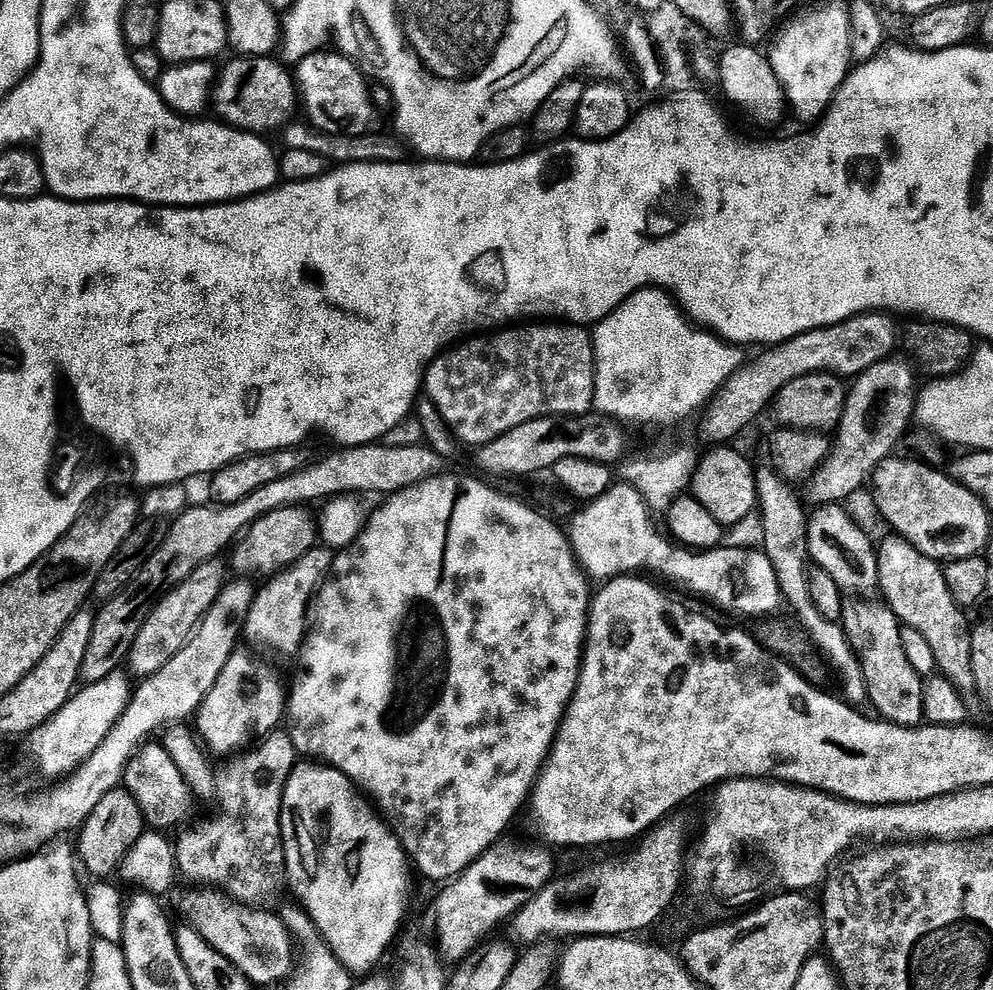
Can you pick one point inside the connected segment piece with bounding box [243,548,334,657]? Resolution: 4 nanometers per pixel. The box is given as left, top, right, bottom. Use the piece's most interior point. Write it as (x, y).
(280, 616)

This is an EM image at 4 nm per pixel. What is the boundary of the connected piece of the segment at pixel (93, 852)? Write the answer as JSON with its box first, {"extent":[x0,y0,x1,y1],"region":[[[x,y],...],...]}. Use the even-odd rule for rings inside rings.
{"extent":[76,787,146,880],"region":[[[117,787],[106,794],[79,829],[76,856],[79,865],[96,880],[106,880],[119,869],[131,847],[146,830],[138,802],[129,789]]]}

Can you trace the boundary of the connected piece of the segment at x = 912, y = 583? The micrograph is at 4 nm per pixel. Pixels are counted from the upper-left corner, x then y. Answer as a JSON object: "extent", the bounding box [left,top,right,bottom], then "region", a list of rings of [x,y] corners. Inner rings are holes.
{"extent":[878,534,975,697],"region":[[[894,534],[890,538],[882,548],[878,571],[878,588],[885,596],[887,607],[892,609],[903,627],[918,630],[918,634],[926,638],[930,650],[934,650],[939,675],[949,680],[961,696],[975,697],[974,662],[970,654],[973,625],[968,624],[969,613],[950,598],[943,567],[937,561],[913,548],[901,536]]]}

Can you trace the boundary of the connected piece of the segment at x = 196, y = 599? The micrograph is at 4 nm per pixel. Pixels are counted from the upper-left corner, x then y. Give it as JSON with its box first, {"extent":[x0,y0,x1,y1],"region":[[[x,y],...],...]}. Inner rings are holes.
{"extent":[127,559,226,678],"region":[[[219,559],[209,560],[196,570],[188,580],[183,580],[177,588],[171,589],[168,595],[157,604],[155,610],[148,613],[146,622],[132,644],[128,653],[127,667],[132,667],[131,675],[137,678],[147,678],[155,675],[176,654],[183,650],[190,637],[200,627],[200,622],[226,585],[224,568]]]}

